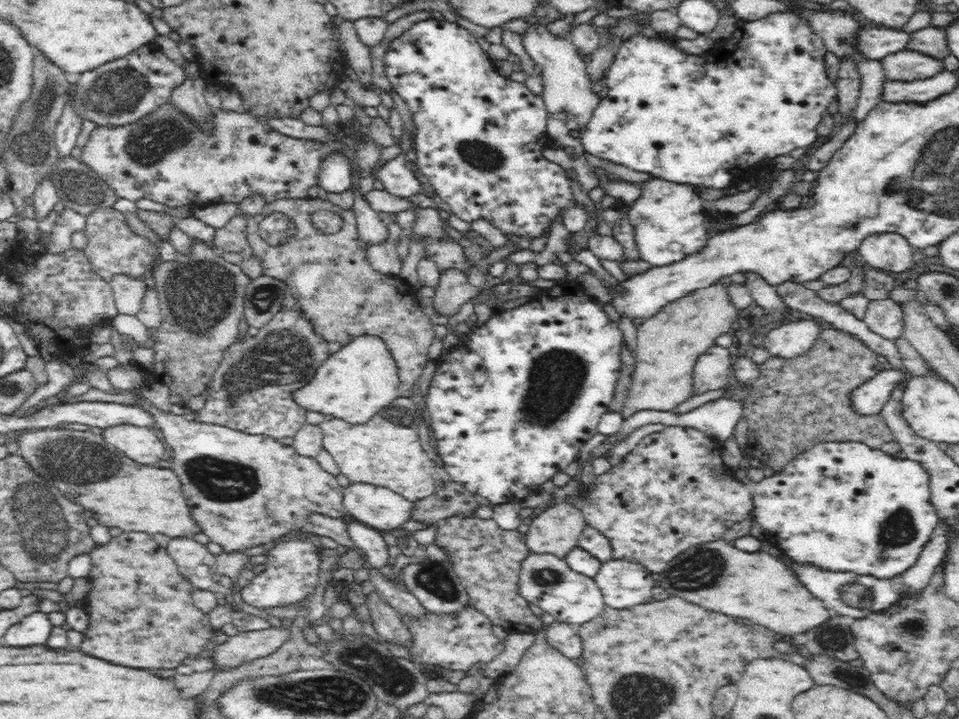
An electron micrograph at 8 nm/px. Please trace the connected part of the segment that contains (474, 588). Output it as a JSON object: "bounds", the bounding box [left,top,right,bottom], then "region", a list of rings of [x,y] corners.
{"bounds":[437,517,544,633],"region":[[[452,517],[438,522],[437,543],[451,554],[453,570],[470,593],[473,607],[484,613],[493,624],[502,626],[508,633],[536,633],[544,628],[544,619],[530,609],[530,602],[522,597],[520,573],[526,558],[534,556],[528,547],[528,536],[517,530],[507,530],[493,519],[482,520],[474,517]]]}

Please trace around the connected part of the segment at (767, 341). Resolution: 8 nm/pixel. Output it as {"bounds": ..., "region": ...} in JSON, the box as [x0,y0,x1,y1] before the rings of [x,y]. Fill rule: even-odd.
{"bounds":[762,321,819,360],"region":[[[798,321],[772,329],[765,334],[762,348],[770,357],[792,360],[806,354],[817,341],[819,325],[814,321]]]}

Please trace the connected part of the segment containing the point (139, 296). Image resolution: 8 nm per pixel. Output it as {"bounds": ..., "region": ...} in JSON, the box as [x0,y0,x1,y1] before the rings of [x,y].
{"bounds":[110,275,148,315],"region":[[[116,275],[110,282],[118,309],[118,314],[134,315],[141,311],[143,298],[148,287],[142,280]]]}

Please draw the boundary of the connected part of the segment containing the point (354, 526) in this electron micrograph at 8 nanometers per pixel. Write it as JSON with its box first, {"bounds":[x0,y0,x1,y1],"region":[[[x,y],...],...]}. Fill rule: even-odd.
{"bounds":[345,520,390,585],"region":[[[348,520],[345,524],[353,547],[362,550],[366,555],[366,562],[363,567],[351,574],[353,582],[359,585],[364,581],[371,580],[370,571],[388,566],[390,557],[387,551],[387,544],[382,538],[382,532],[359,521]]]}

